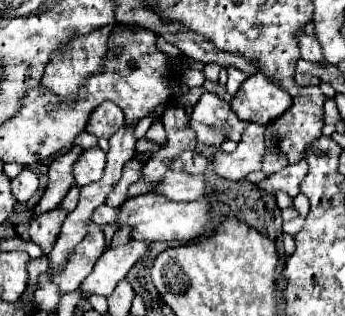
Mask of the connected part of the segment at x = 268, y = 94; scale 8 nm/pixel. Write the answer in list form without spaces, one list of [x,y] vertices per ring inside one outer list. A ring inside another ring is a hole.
[[[262,73],[250,75],[236,95],[230,97],[230,107],[242,121],[248,123],[258,123],[258,125],[268,125],[280,113],[284,113],[290,105],[290,95],[274,85],[268,77]]]

